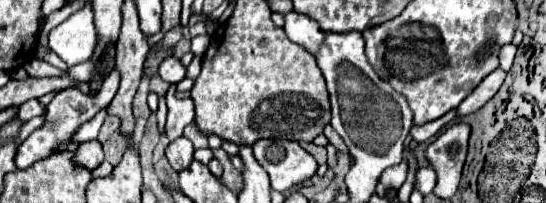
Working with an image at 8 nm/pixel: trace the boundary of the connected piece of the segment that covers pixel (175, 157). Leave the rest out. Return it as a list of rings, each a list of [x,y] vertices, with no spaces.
[[[179,137],[179,139],[169,143],[169,147],[165,149],[165,155],[167,155],[167,159],[175,171],[183,171],[191,165],[193,151],[195,151],[193,143],[187,137]]]

